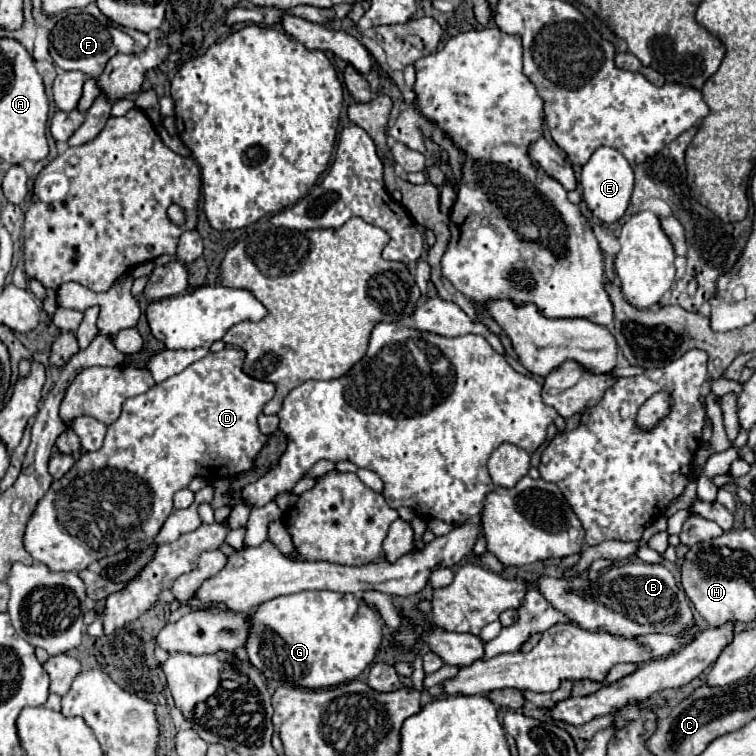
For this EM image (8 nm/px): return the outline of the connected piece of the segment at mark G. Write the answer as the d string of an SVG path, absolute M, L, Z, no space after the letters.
M302 591L288 597L276 597L258 605L258 609L250 615L252 631L246 643L246 653L250 663L262 671L264 677L284 681L296 687L306 689L322 689L334 687L346 681L356 679L374 659L380 641L382 641L382 617L378 611L370 609L364 599L346 593L332 591Z

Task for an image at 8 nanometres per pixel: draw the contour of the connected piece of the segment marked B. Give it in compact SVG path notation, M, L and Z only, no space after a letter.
M628 563L612 567L608 573L600 575L596 583L586 577L540 577L536 583L538 591L552 603L552 607L584 631L604 631L618 635L620 639L638 639L638 635L650 633L680 635L686 627L694 627L696 623L690 599L682 587L678 587L674 575L660 563Z

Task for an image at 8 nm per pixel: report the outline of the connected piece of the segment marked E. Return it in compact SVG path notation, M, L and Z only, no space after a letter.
M598 147L594 155L588 159L588 163L582 167L580 173L580 187L582 187L582 199L586 201L588 209L604 223L618 221L630 203L630 195L634 189L634 173L626 157L612 147Z

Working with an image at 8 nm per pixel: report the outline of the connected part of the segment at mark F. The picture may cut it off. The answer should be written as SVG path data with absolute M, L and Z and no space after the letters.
M76 13L60 19L50 33L50 45L52 45L50 55L58 67L66 71L76 69L94 77L98 77L104 71L106 63L116 53L134 53L134 39L126 31L118 29L112 23L102 25L96 17L88 13Z

